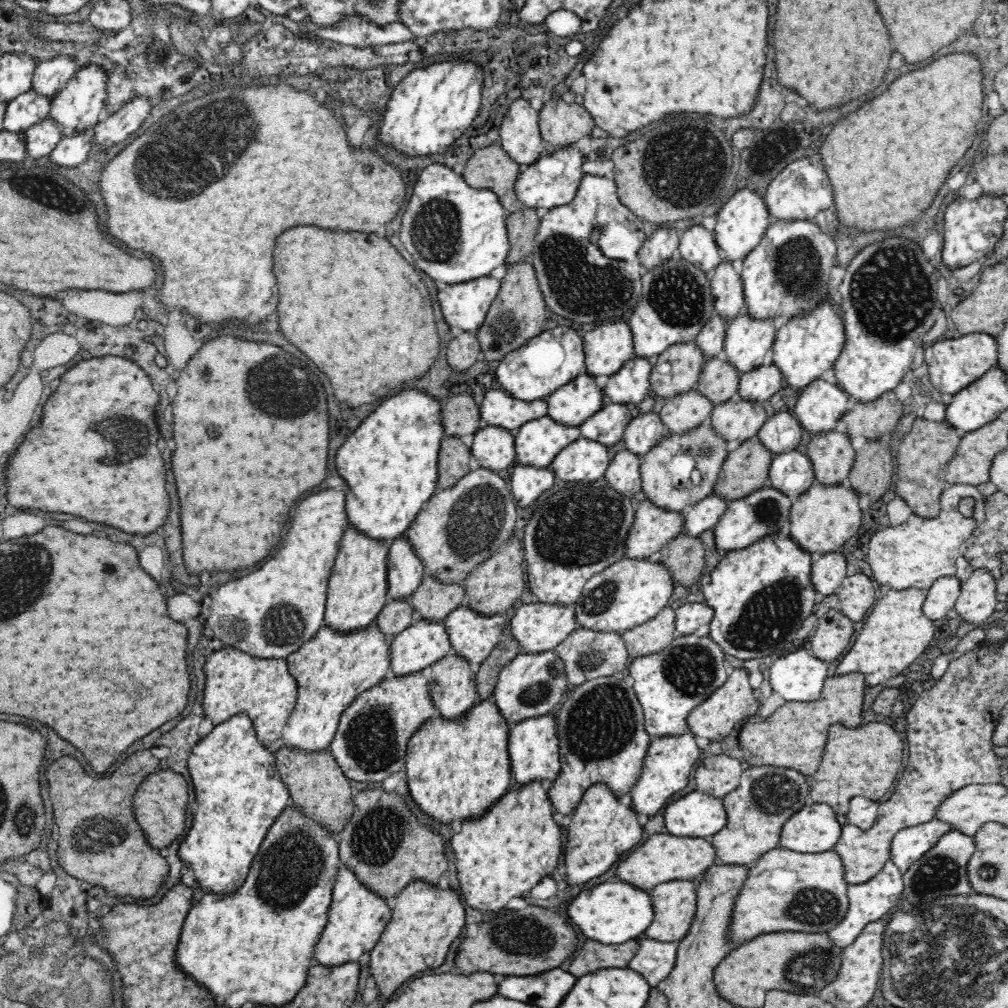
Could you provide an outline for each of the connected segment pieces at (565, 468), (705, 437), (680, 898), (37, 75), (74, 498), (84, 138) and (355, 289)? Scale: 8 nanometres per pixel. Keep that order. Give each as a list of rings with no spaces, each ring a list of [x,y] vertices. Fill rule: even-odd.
[[[581,436],[554,456],[551,468],[564,482],[595,482],[604,478],[609,462],[607,446]]]
[[[710,417],[684,434],[667,434],[641,457],[641,485],[645,498],[664,511],[683,513],[713,492],[726,460],[727,440],[712,428]]]
[[[670,880],[654,886],[648,893],[654,918],[644,934],[650,939],[678,943],[688,934],[696,914],[696,886],[688,880]]]
[[[60,56],[41,61],[34,70],[31,89],[36,95],[48,97],[52,101],[78,70],[72,57]]]
[[[104,355],[100,358],[92,358],[92,360],[84,360],[80,362],[78,366],[74,366],[72,370],[68,370],[62,380],[60,380],[60,386],[58,390],[48,398],[48,402],[44,404],[44,414],[42,414],[42,420],[44,422],[52,422],[52,428],[44,428],[44,424],[40,424],[38,428],[34,428],[28,436],[30,436],[30,444],[22,444],[16,454],[12,458],[8,457],[8,463],[5,465],[5,484],[7,488],[7,500],[9,506],[16,508],[30,508],[30,510],[44,510],[44,512],[60,512],[60,514],[74,514],[74,516],[82,516],[90,522],[100,522],[100,524],[106,524],[106,526],[114,526],[122,532],[128,532],[128,534],[140,534],[140,536],[146,536],[150,532],[156,532],[158,526],[164,524],[166,520],[166,514],[168,514],[168,494],[164,490],[164,482],[166,482],[166,468],[164,468],[164,460],[156,448],[156,440],[160,438],[160,432],[158,432],[158,426],[156,426],[156,416],[154,416],[154,408],[158,406],[158,392],[152,388],[150,384],[150,378],[148,375],[132,360],[122,358],[121,356]],[[52,436],[52,452],[46,452],[46,450],[40,450],[42,446],[46,448],[46,444],[42,444],[42,438],[48,440]],[[42,454],[50,454],[52,458],[52,464],[40,464],[40,462],[32,462],[32,464],[26,464],[24,460],[30,456],[30,460],[42,460],[44,458],[38,458]]]
[[[94,126],[82,130],[74,136],[60,139],[56,148],[49,154],[50,160],[64,168],[73,168],[83,164],[93,146],[93,128]]]
[[[296,226],[296,228],[290,228],[288,232],[284,232],[276,240],[274,274],[278,278],[278,288],[280,288],[280,302],[278,302],[280,330],[300,352],[304,352],[330,378],[334,394],[340,402],[348,402],[352,408],[358,408],[360,404],[376,402],[376,400],[388,396],[394,388],[400,388],[404,382],[420,380],[428,372],[428,368],[434,364],[434,360],[438,356],[438,332],[436,332],[436,324],[434,324],[434,316],[432,316],[432,304],[428,298],[428,290],[426,290],[424,282],[420,280],[420,276],[416,274],[416,270],[396,252],[396,248],[388,240],[378,238],[376,234],[328,232],[328,230],[320,230],[314,226]]]

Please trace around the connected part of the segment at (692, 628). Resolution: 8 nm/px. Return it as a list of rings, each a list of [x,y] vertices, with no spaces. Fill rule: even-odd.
[[[705,602],[686,603],[675,610],[675,636],[693,635],[700,626],[708,626],[714,611]]]

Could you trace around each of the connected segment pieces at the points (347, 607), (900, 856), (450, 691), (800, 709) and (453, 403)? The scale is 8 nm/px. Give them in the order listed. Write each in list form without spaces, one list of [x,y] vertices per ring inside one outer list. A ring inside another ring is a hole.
[[[348,524],[328,584],[324,625],[336,632],[348,634],[354,630],[362,630],[375,622],[388,601],[387,562],[390,544],[386,542],[370,539],[364,532]]]
[[[938,819],[903,828],[896,832],[890,844],[890,860],[904,874],[918,858],[932,850],[946,832],[952,830],[952,825]]]
[[[454,653],[444,656],[442,660],[432,664],[432,674],[436,676],[436,682],[434,682],[436,687],[435,690],[431,691],[430,696],[439,716],[446,720],[458,720],[474,704],[477,704],[476,668],[466,659]]]
[[[860,672],[847,675],[834,675],[828,677],[824,684],[822,694],[818,700],[807,703],[798,701],[786,701],[771,715],[763,719],[749,719],[742,726],[738,735],[738,744],[743,752],[745,766],[775,766],[784,768],[796,768],[804,774],[814,774],[820,766],[828,728],[838,720],[856,720],[856,728],[862,724],[862,705],[864,704],[864,687],[867,686],[865,676]]]
[[[468,391],[458,393],[443,402],[441,419],[445,437],[474,435],[483,426],[479,407]]]

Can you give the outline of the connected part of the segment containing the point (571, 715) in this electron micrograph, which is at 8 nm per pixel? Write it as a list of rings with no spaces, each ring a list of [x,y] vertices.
[[[622,675],[602,676],[577,686],[557,709],[555,717],[561,768],[556,780],[548,787],[554,812],[560,812],[569,819],[582,796],[596,782],[603,782],[617,798],[633,790],[634,784],[642,774],[644,758],[650,745],[650,735],[646,732],[643,708],[634,687],[627,684]]]

